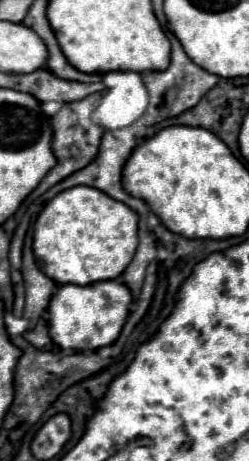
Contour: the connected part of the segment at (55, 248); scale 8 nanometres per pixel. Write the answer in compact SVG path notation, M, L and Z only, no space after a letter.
M75 186L75 188L63 190L43 208L43 212L35 222L33 252L35 252L37 264L57 284L87 286L101 280L115 280L129 266L137 250L137 220L139 216L135 210L131 210L123 202L117 202L115 198L109 198L101 190L93 190L91 186Z

